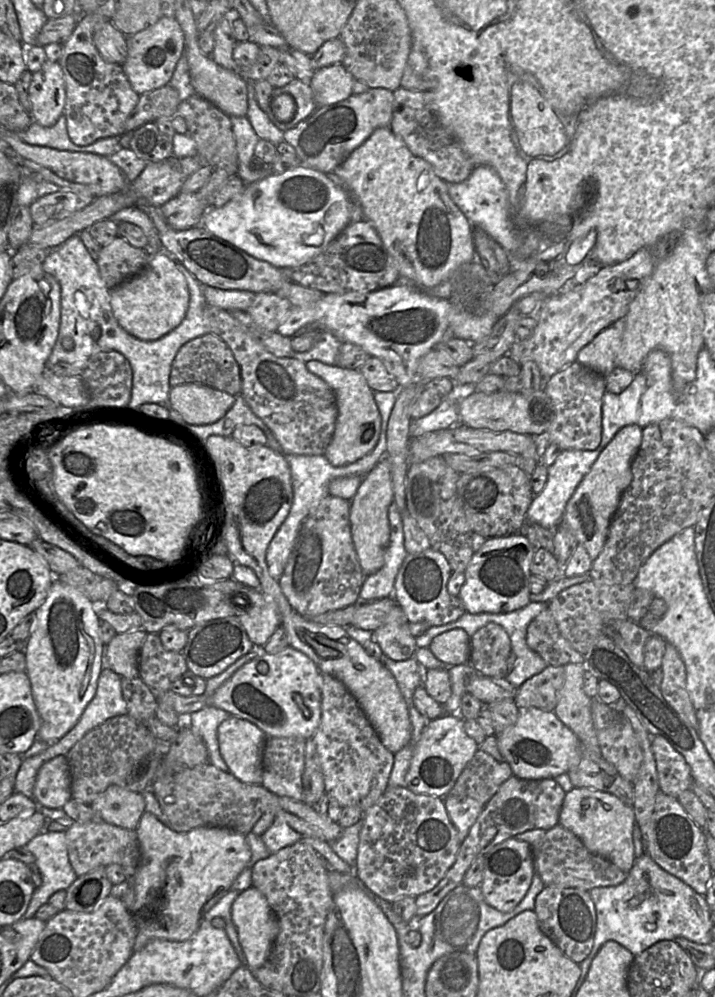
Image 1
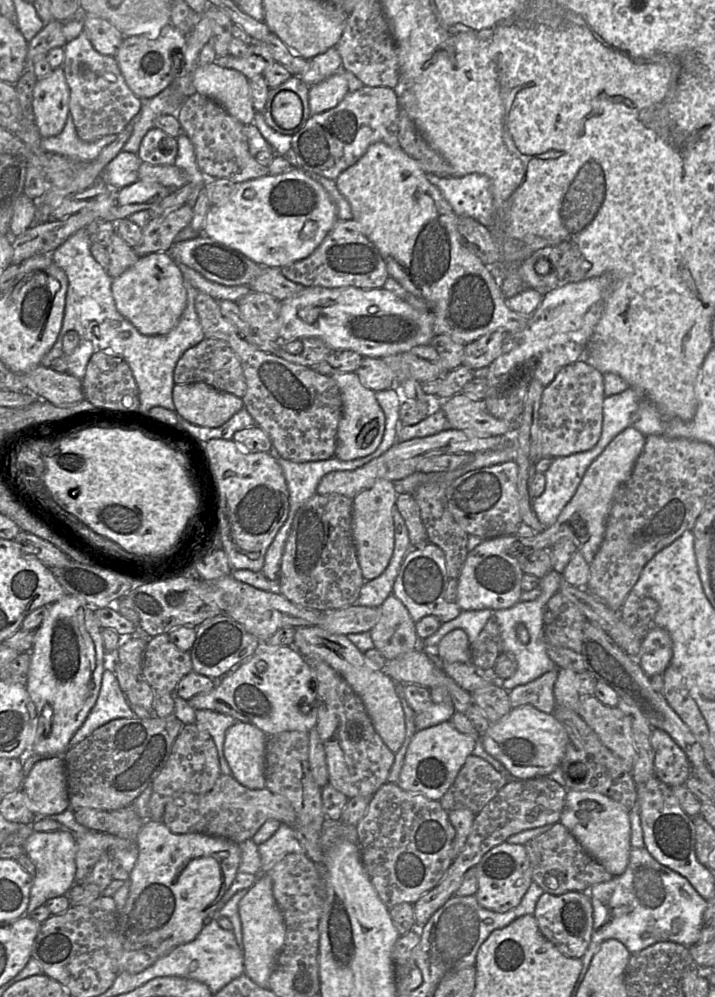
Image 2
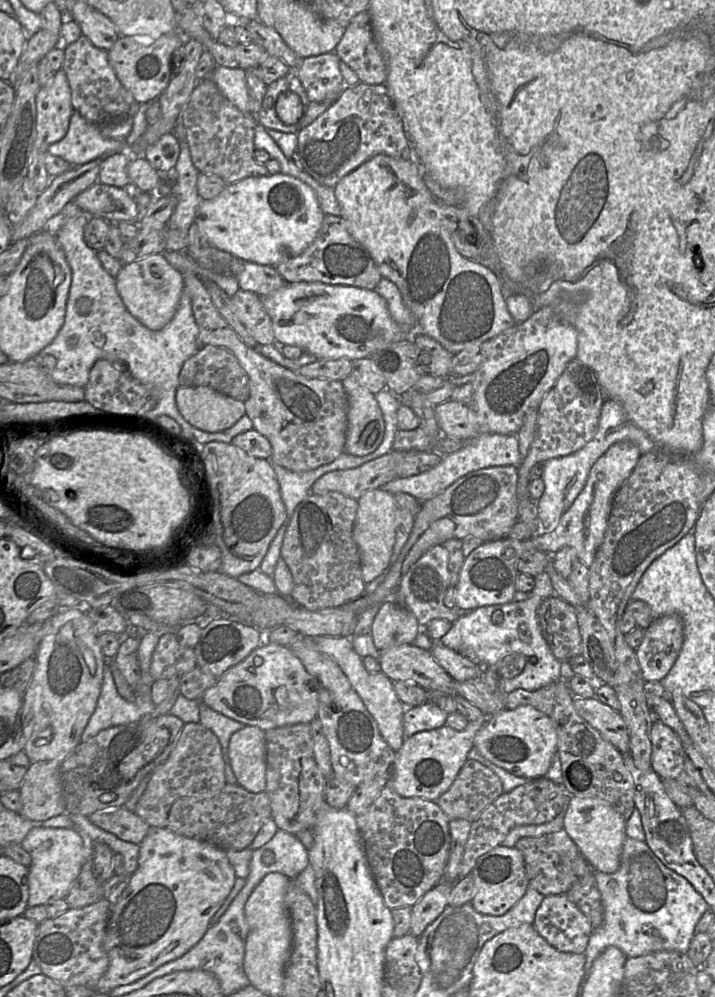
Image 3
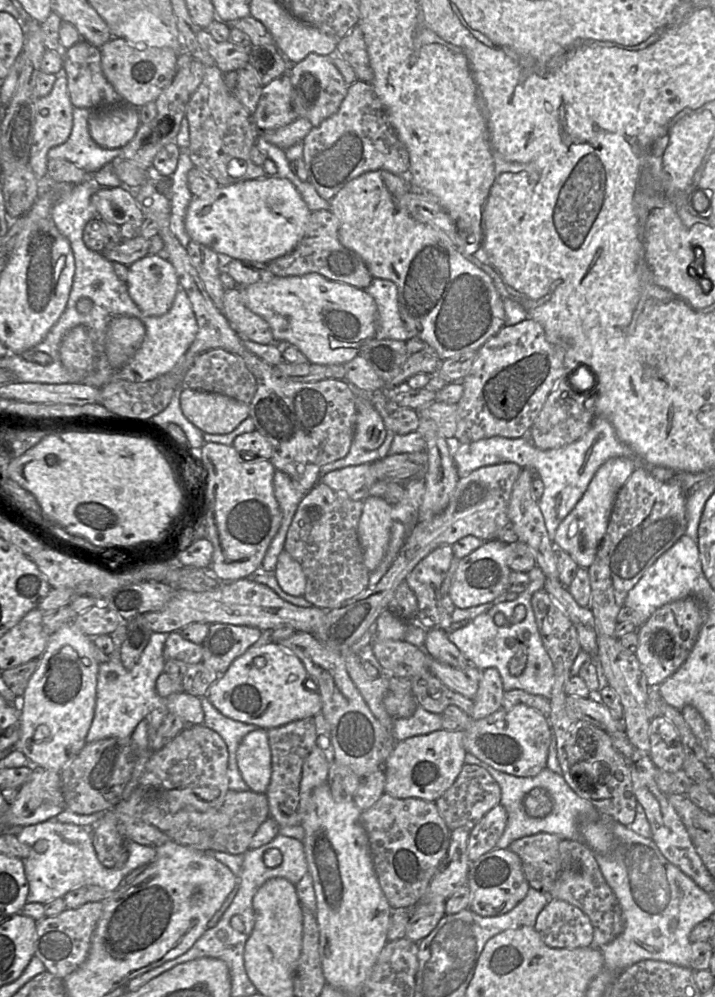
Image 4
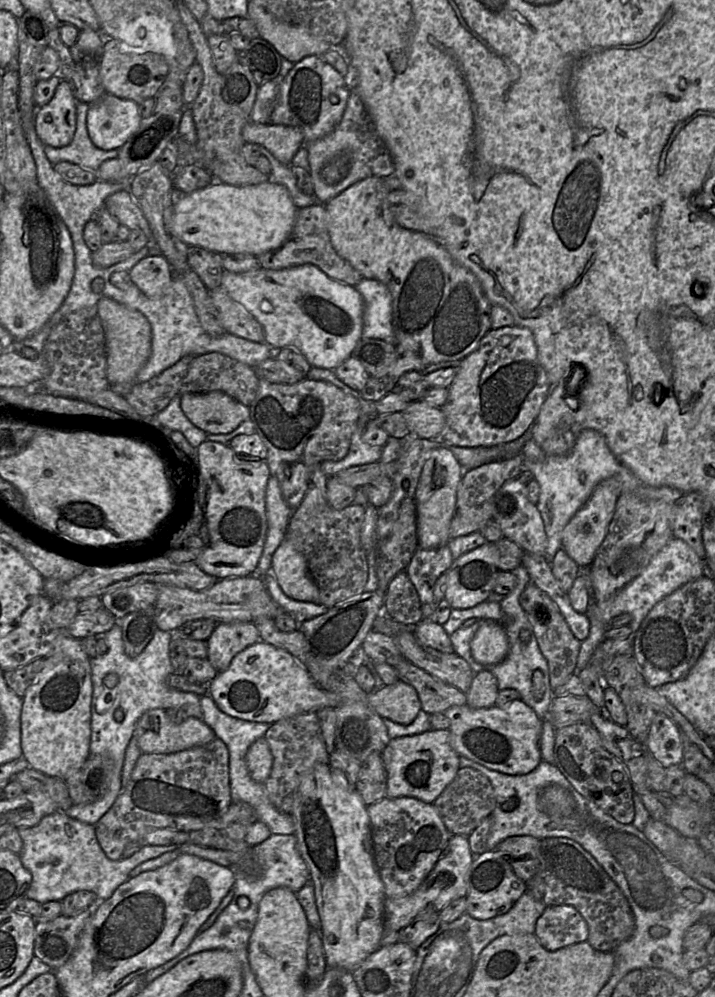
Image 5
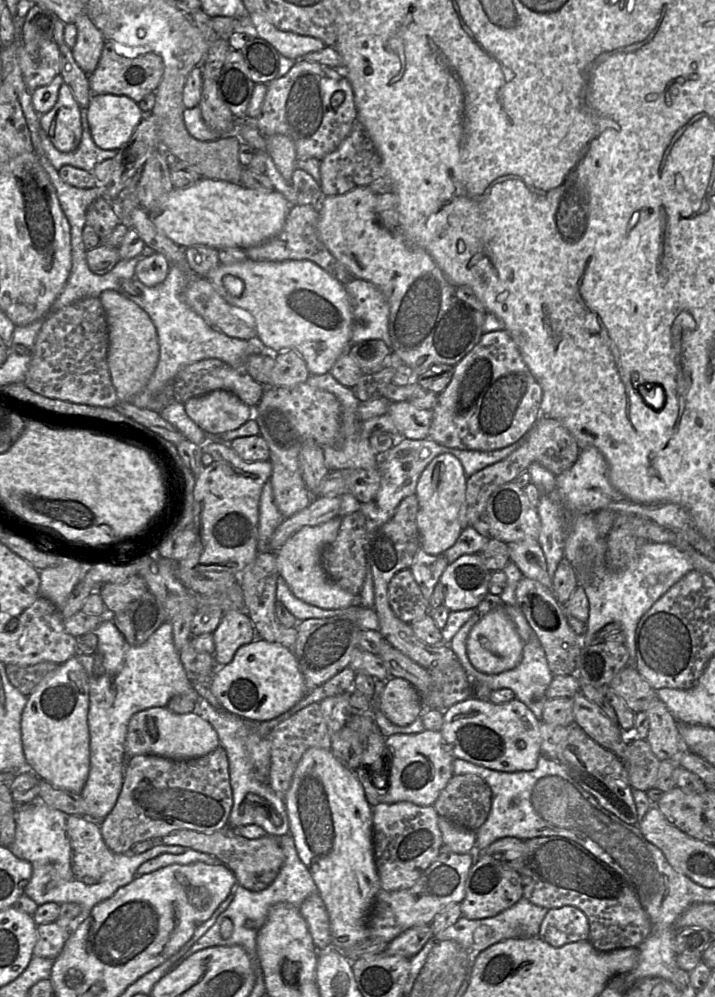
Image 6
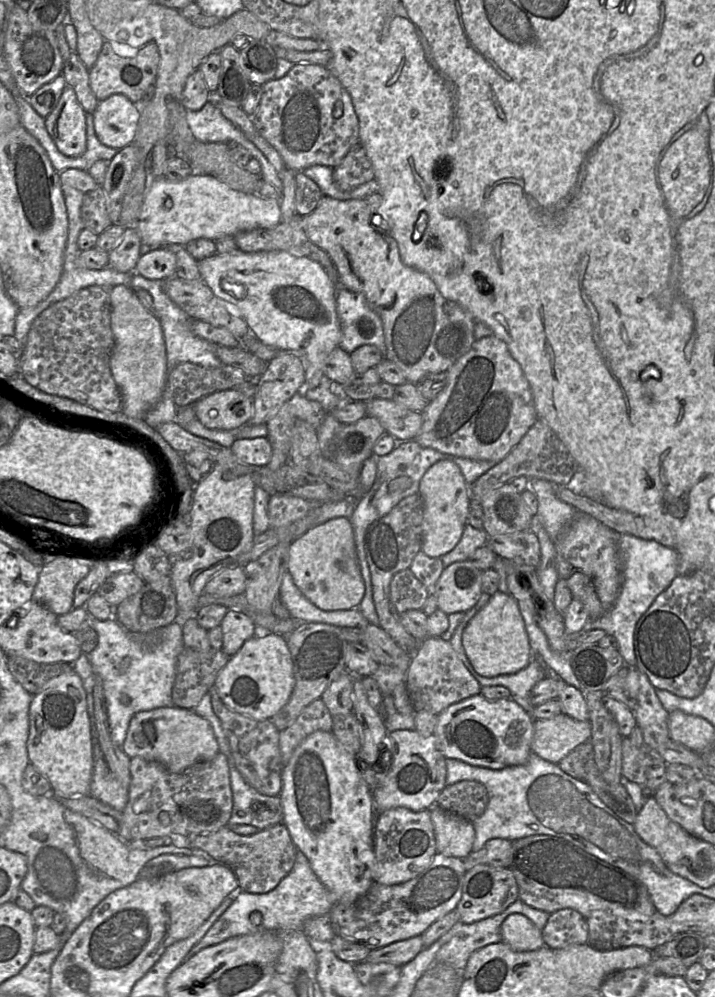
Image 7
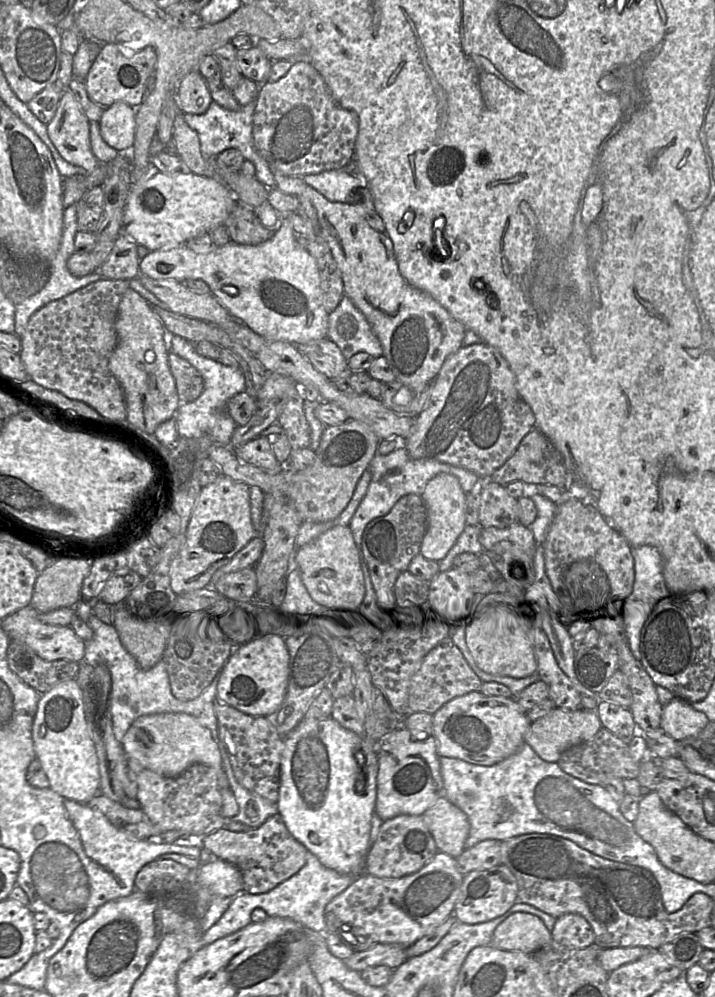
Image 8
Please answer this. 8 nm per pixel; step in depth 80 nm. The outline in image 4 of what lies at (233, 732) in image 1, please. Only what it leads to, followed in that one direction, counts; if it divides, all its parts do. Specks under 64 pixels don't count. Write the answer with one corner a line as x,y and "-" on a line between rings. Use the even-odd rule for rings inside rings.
256,729
243,738
237,749
237,764
249,790
266,793
272,772
267,730

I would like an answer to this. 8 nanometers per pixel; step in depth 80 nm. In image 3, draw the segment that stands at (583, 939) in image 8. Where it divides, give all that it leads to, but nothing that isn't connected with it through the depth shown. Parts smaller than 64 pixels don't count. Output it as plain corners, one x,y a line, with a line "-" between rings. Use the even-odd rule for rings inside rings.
564,894
546,896
533,923
556,950
584,954
593,932
588,917

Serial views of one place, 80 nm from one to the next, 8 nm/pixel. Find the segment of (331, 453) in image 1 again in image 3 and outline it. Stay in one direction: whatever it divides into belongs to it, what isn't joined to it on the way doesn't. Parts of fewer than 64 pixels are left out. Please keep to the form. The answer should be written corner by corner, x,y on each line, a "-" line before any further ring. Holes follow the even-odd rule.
352,376
342,380
348,399
348,425
345,450
354,456
365,456
374,452
382,443
385,434
385,422
375,395
359,385

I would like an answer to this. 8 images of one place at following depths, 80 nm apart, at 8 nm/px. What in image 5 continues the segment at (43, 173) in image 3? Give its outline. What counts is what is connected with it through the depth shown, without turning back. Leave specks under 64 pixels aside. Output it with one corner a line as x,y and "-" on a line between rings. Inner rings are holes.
61,79
52,99
35,111
36,134
44,146
61,148
72,142
76,130
76,105
70,82

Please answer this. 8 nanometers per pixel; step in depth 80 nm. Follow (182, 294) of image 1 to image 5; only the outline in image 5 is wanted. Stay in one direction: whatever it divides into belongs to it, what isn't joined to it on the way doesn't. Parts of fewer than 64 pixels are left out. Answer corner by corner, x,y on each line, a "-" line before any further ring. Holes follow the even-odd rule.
152,255
142,258
129,271
132,282
146,296
160,298
173,279
173,270
163,255

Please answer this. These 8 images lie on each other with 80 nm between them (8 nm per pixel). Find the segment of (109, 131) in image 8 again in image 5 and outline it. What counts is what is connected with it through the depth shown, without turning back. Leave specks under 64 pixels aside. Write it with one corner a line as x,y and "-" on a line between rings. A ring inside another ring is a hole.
106,93
89,104
87,131
96,147
119,149
136,132
141,120
137,103

